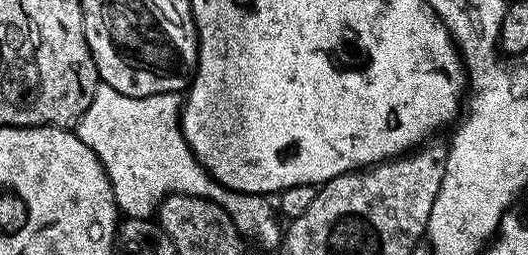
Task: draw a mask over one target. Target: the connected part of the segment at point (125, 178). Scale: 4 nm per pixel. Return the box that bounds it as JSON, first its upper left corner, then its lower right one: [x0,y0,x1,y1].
[76,84,280,238]

